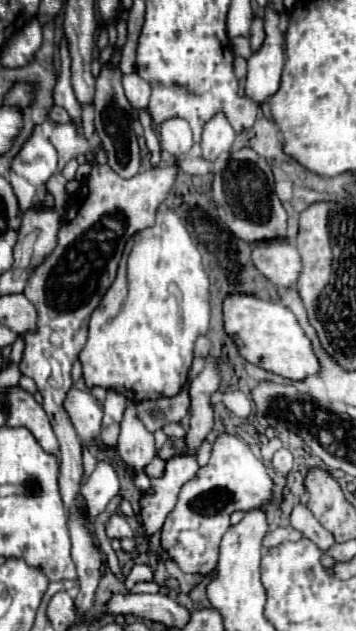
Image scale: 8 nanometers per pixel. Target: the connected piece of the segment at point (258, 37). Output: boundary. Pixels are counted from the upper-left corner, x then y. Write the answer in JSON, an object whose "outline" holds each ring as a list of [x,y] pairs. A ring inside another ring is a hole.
{"outline":[[[254,16],[252,30],[250,30],[250,46],[252,46],[252,52],[260,50],[262,42],[264,42],[264,24],[262,24],[262,20],[258,16]]]}

